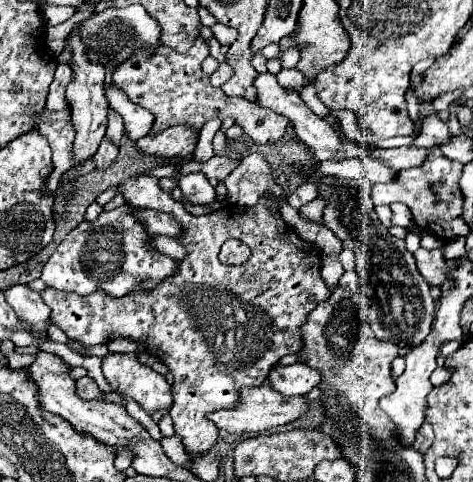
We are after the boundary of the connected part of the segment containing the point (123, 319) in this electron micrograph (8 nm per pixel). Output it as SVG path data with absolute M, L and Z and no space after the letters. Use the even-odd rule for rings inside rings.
M151 175L129 177L119 183L119 189L128 204L173 213L173 217L183 225L185 235L179 241L187 249L187 257L179 261L177 275L165 279L151 293L135 291L133 295L123 299L111 299L99 291L89 297L81 297L75 293L55 291L51 287L45 289L41 297L51 307L51 321L61 331L65 331L69 339L91 347L105 345L117 337L131 337L143 343L149 353L159 357L175 377L173 407L169 411L175 423L175 435L181 437L181 443L189 455L207 453L217 443L219 429L211 425L205 415L217 409L235 407L239 399L239 389L261 385L269 375L271 367L277 365L281 357L289 353L299 353L299 327L303 325L305 315L311 313L313 307L317 307L323 299L327 299L327 295L331 295L319 275L319 249L315 249L303 239L299 239L297 243L295 231L269 211L269 205L277 205L277 201L273 199L259 199L259 203L253 207L229 205L215 213L195 217L189 215L183 205L171 197L169 191L163 191L159 179ZM227 239L239 239L251 247L251 255L245 265L229 267L217 259L219 249Z

